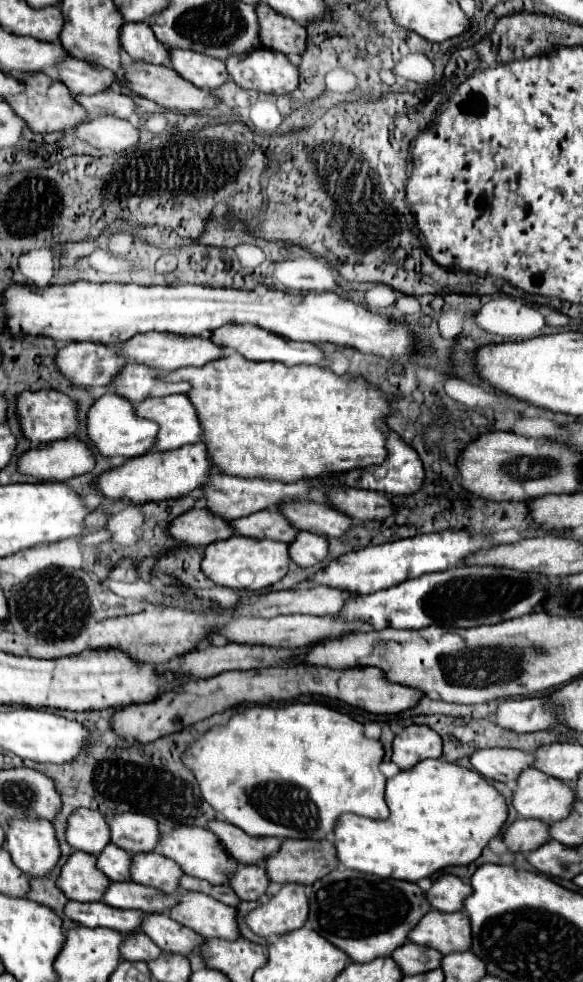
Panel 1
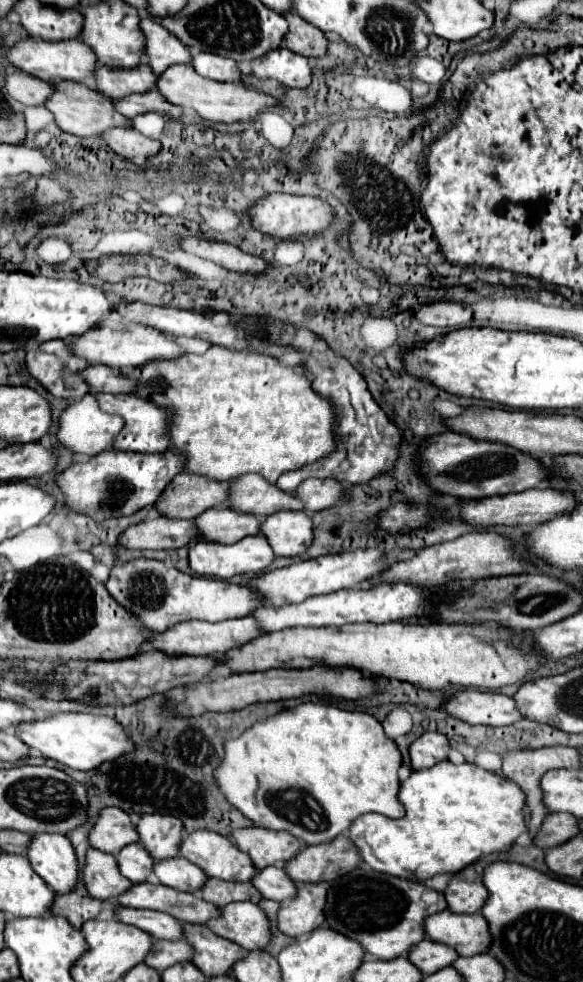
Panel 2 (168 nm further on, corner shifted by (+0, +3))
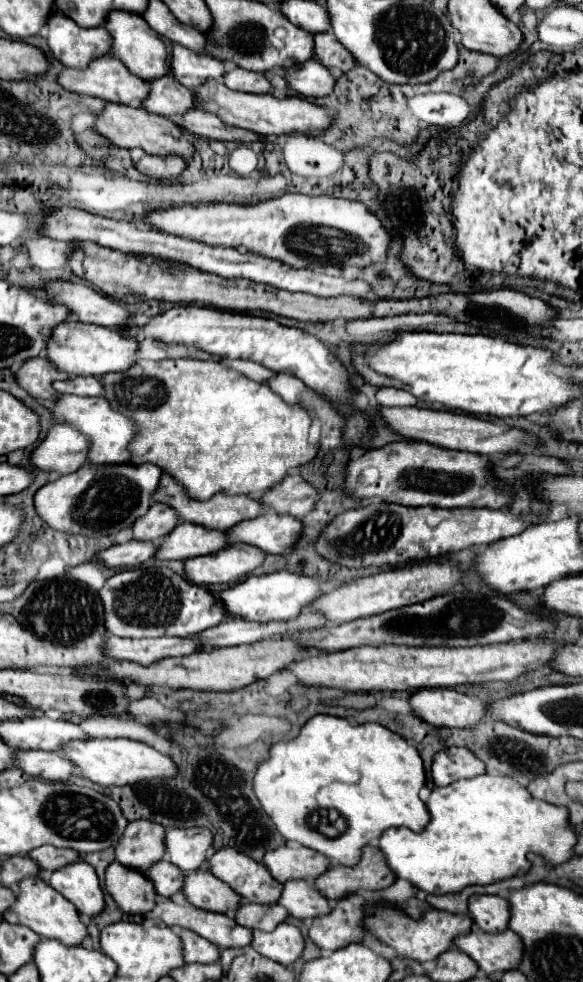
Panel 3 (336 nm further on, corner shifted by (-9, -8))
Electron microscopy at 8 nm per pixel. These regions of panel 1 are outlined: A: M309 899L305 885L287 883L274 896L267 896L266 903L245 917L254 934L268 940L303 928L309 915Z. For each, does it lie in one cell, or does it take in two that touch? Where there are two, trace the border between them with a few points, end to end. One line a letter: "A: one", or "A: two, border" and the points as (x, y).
A: one

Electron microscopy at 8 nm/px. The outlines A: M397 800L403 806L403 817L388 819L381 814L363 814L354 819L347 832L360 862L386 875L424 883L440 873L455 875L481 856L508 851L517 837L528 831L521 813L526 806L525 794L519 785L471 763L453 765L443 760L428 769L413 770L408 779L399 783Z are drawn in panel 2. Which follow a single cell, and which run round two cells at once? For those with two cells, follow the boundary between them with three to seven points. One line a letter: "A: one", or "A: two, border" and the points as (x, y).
A: one

